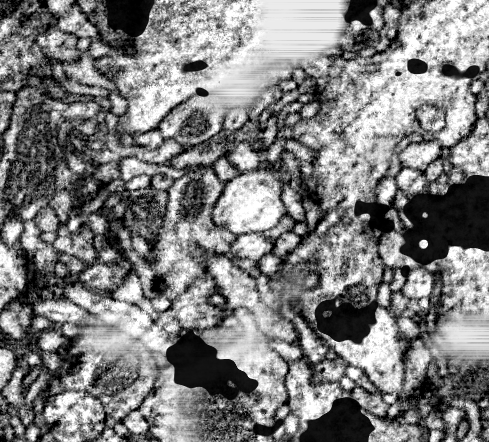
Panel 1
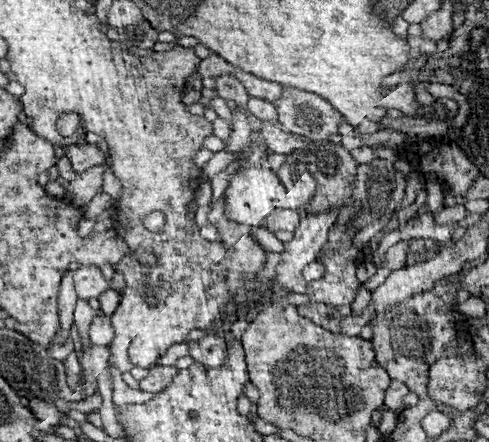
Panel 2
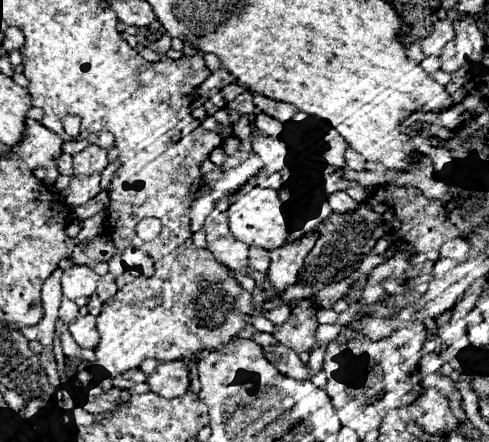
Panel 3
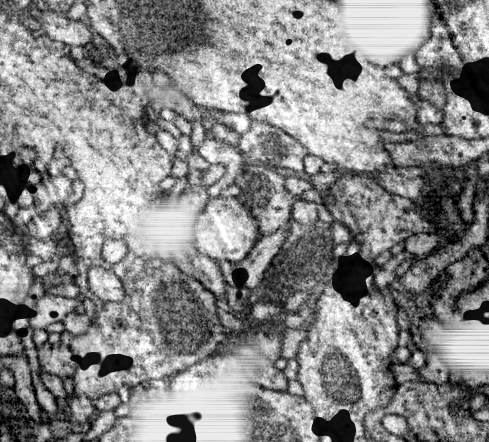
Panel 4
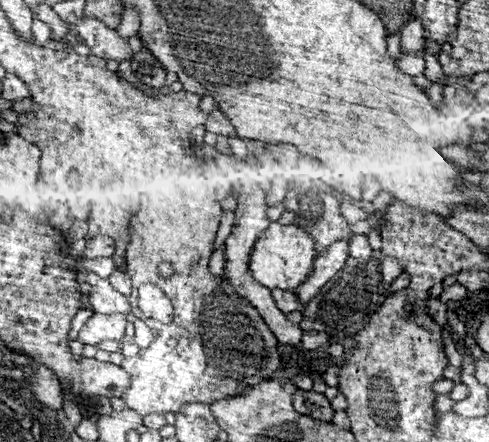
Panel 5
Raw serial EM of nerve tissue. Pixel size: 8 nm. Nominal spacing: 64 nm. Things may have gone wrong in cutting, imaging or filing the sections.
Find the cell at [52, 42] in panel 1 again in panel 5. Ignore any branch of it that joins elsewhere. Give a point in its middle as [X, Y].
[440, 18]

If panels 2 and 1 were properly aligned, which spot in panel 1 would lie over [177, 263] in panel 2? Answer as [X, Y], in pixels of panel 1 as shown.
[326, 267]

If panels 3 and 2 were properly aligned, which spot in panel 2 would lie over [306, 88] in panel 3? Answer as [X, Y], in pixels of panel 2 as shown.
[296, 66]

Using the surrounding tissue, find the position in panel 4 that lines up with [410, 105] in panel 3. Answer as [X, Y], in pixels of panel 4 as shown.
[361, 103]

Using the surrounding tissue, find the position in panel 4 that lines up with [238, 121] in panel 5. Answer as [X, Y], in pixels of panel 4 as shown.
[193, 95]

